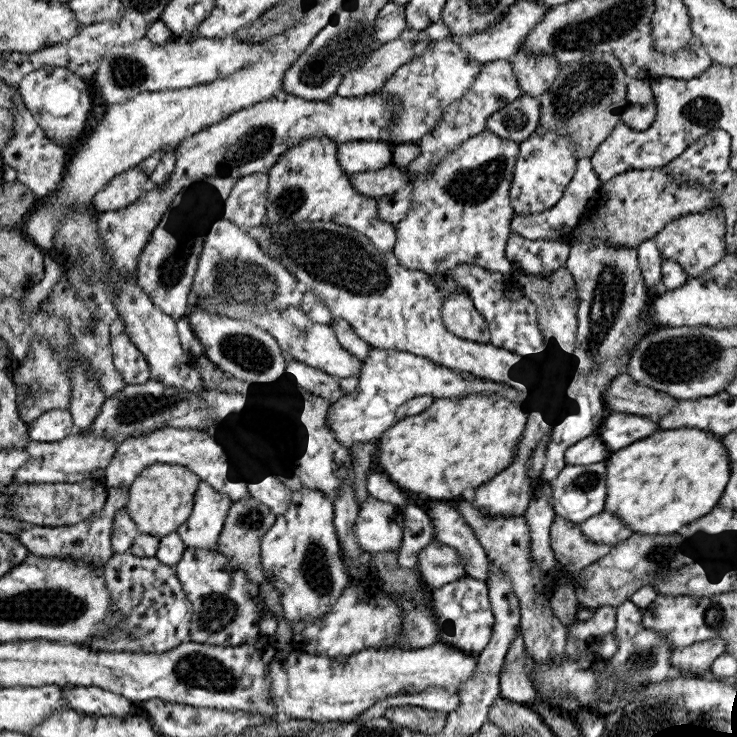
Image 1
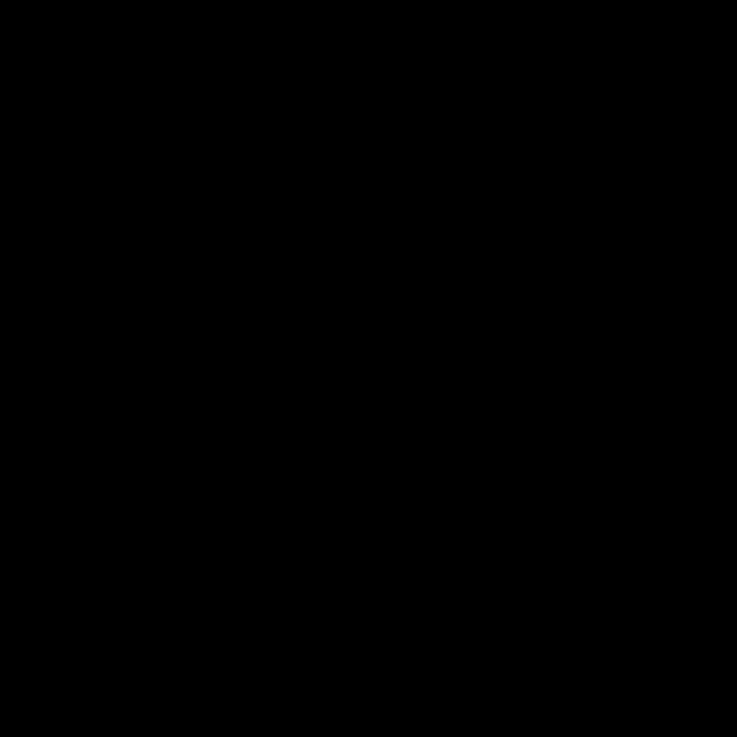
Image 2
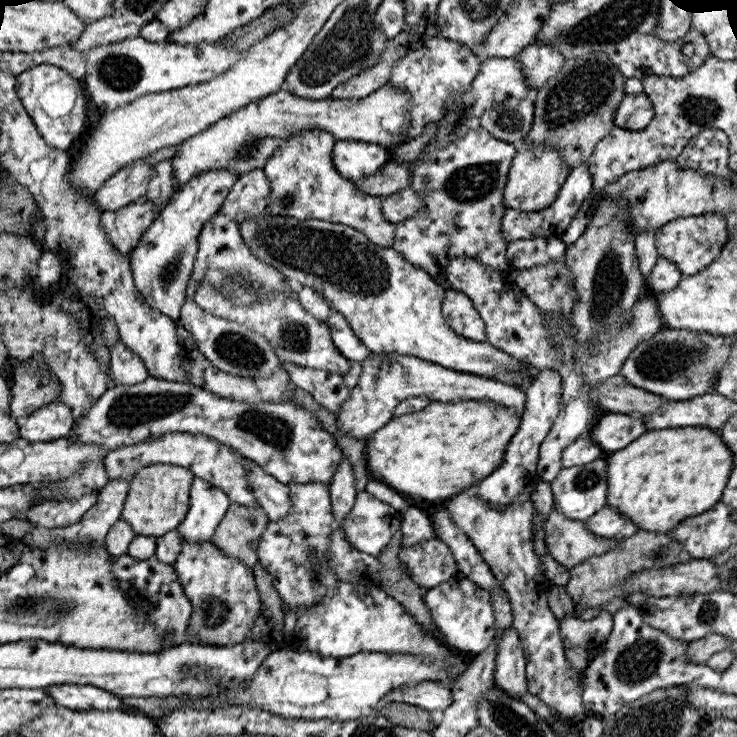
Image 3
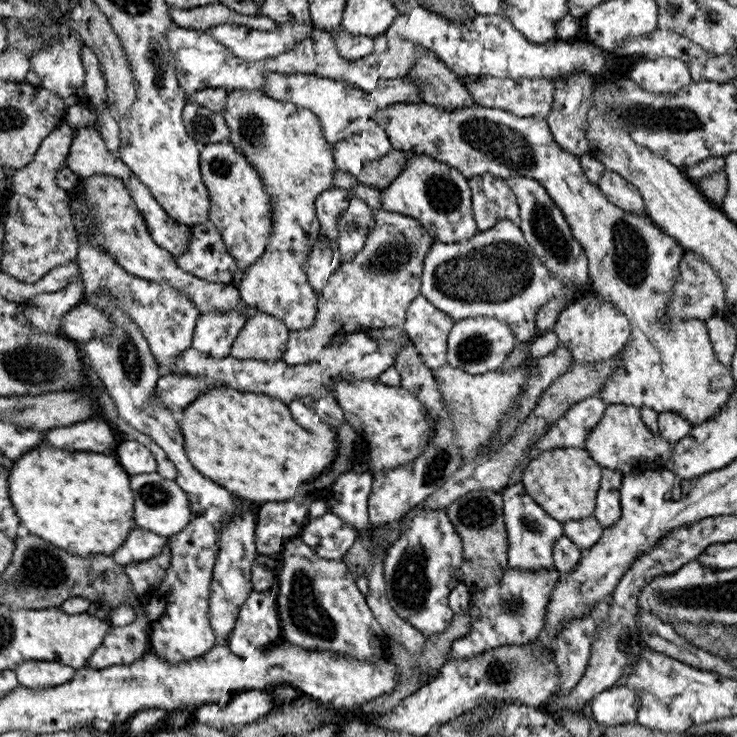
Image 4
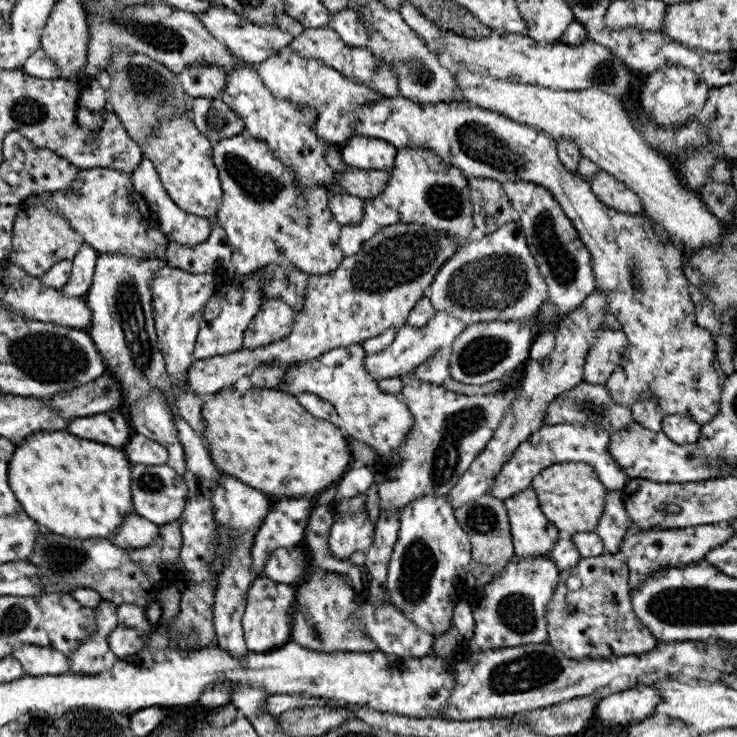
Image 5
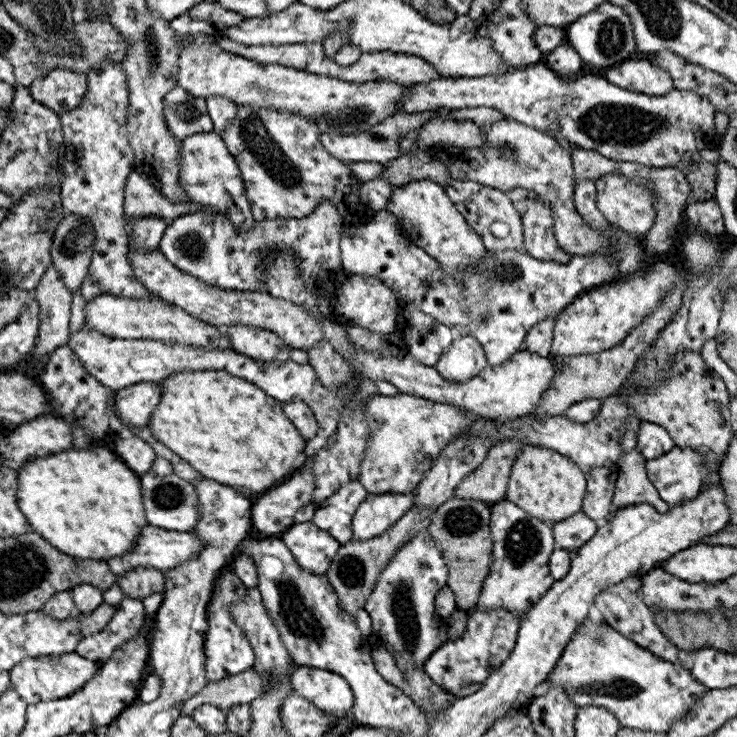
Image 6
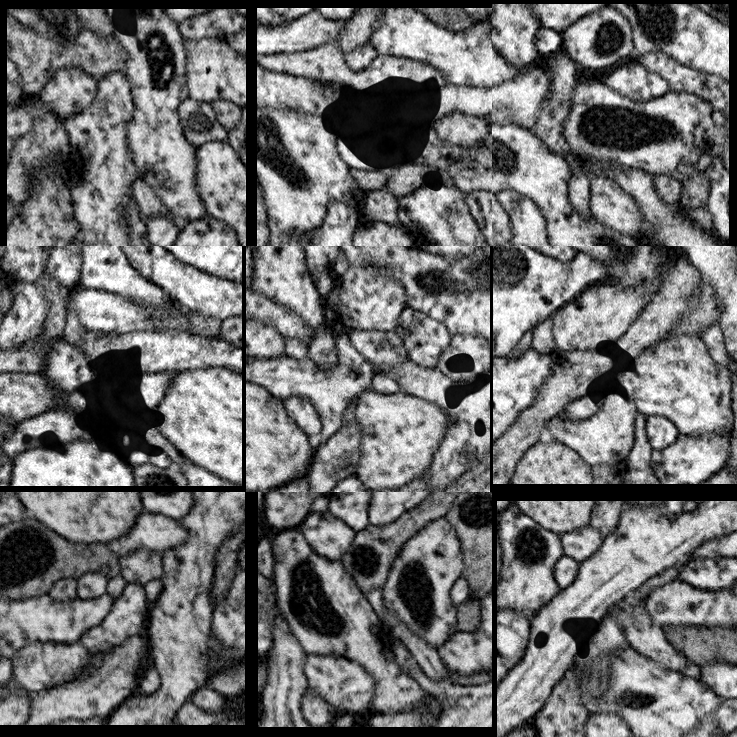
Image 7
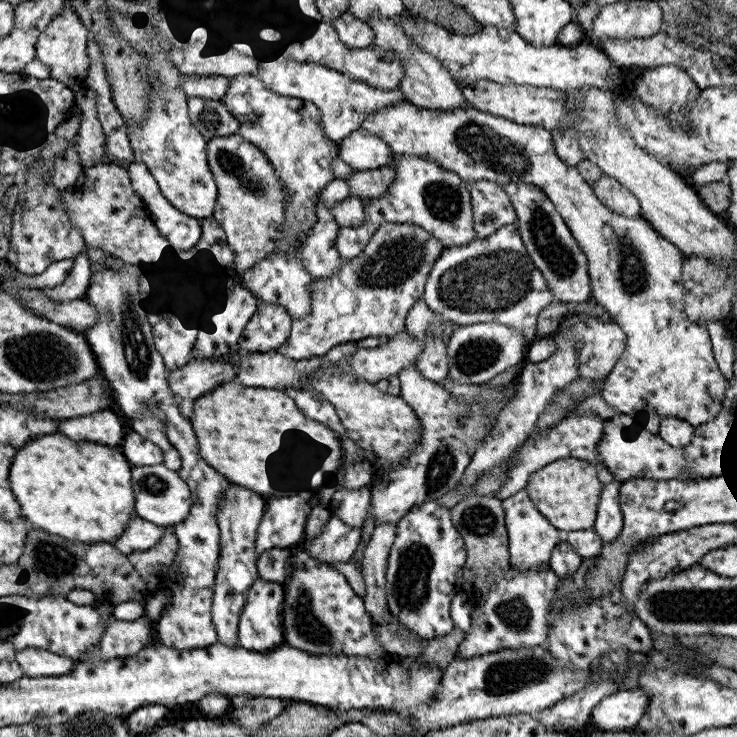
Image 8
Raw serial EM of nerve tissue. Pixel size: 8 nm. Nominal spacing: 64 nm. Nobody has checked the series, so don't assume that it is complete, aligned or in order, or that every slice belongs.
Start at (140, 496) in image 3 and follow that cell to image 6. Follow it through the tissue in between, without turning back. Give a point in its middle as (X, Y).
(544, 483)

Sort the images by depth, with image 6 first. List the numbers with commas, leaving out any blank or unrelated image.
6, 7, 4, 8, 5, 1, 3

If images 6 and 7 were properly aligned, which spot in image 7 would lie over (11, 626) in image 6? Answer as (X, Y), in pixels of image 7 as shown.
(10, 614)

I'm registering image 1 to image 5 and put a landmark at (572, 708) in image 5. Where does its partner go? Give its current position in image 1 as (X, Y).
(164, 708)

